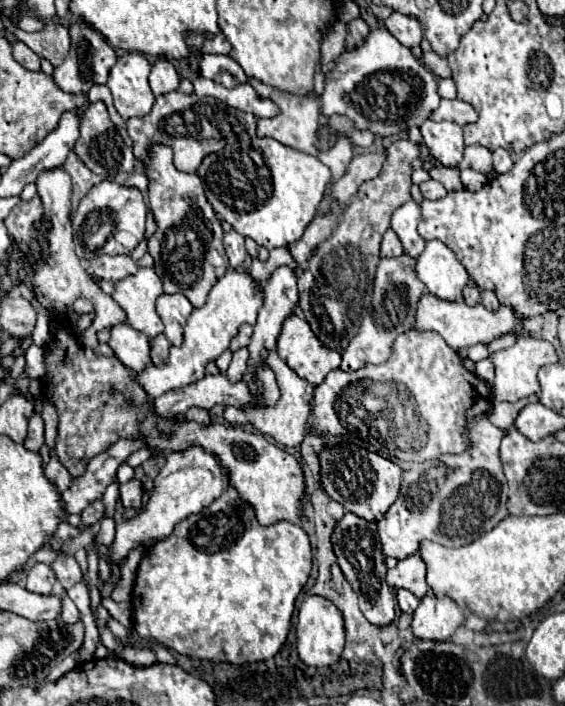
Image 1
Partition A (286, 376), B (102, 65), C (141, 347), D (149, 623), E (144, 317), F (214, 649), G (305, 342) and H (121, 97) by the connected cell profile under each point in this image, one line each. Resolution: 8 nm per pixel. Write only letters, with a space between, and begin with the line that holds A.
A
B
C
D F
E
G
H

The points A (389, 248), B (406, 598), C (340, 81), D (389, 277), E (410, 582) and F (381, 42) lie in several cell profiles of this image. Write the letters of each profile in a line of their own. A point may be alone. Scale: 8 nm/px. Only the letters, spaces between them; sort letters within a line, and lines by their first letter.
A
B
C F
D
E

